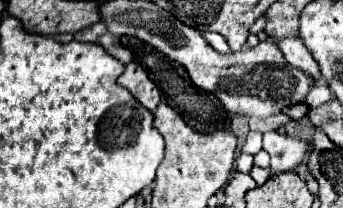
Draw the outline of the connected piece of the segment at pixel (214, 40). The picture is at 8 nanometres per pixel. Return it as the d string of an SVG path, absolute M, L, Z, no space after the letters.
M210 32L210 34L204 34L204 40L216 50L216 52L220 52L220 54L230 54L232 50L230 50L230 46L226 44L226 40L220 36L220 34L214 34L214 32Z

